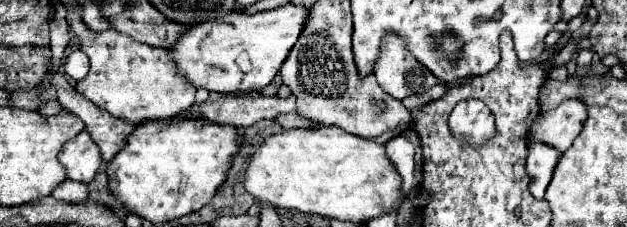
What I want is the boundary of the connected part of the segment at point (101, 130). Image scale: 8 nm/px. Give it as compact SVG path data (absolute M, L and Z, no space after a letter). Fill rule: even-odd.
M47 74L49 82L57 88L59 104L71 110L75 116L79 116L85 122L85 130L91 134L95 142L99 142L103 162L109 164L111 158L125 146L127 138L131 136L131 130L135 130L141 122L125 122L121 118L111 116L105 110L99 110L91 100L81 96L75 90L69 90L69 82L65 80L63 74Z

